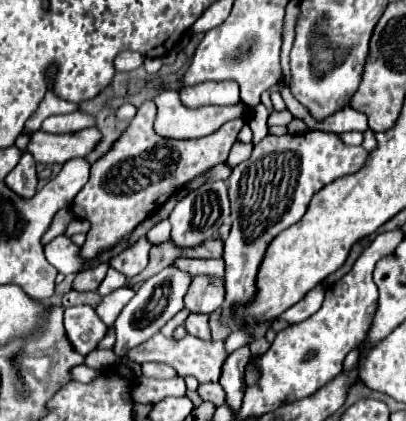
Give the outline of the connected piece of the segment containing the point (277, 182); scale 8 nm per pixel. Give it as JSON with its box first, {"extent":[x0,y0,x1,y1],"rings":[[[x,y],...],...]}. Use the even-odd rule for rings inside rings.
{"extent":[223,132,367,306],"rings":[[[305,132],[299,136],[267,134],[255,148],[251,158],[233,168],[229,178],[233,228],[223,242],[225,252],[225,300],[229,306],[249,304],[255,300],[255,276],[269,242],[291,224],[299,222],[309,200],[325,184],[345,174],[357,172],[367,158],[363,146],[345,146],[335,134]]]}

